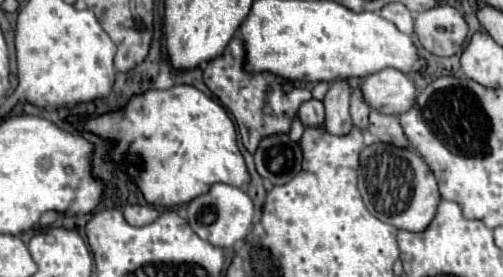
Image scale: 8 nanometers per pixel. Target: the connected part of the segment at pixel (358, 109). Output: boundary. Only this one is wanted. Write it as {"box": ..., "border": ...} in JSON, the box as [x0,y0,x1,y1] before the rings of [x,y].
{"box":[350,88,370,130],"border":[[[354,88],[352,100],[350,100],[350,116],[352,116],[354,126],[360,130],[366,130],[368,128],[368,114],[370,114],[370,108],[362,98],[360,88]]]}

